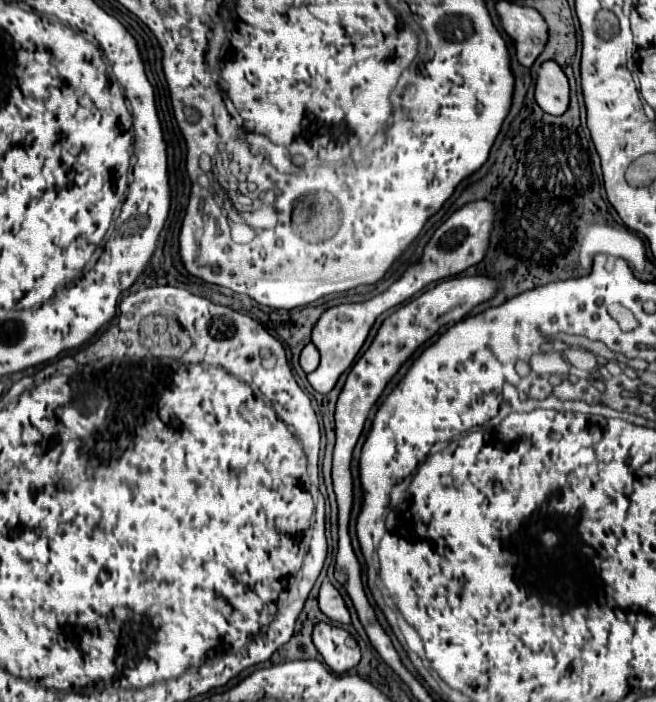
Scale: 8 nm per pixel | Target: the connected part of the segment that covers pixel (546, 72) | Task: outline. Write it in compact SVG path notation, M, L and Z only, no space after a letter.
M554 60L540 64L534 86L536 104L554 116L560 116L568 108L568 80Z

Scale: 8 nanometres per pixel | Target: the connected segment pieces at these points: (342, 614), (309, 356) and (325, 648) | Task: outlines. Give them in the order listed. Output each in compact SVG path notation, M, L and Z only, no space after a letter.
M324 580L322 586L320 586L318 606L332 622L338 622L338 624L348 624L350 622L350 612L346 608L340 592L328 580Z
M306 344L302 348L302 352L300 352L300 366L302 366L302 370L308 374L308 372L318 368L318 362L320 362L320 356L318 356L316 346L314 344Z
M326 622L314 626L312 642L320 652L320 656L324 658L326 666L338 676L356 668L356 664L360 662L360 648L356 644L350 644L348 640L354 638L338 626Z

